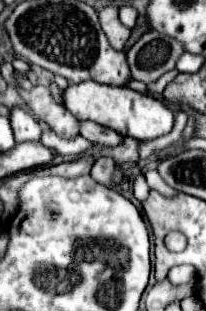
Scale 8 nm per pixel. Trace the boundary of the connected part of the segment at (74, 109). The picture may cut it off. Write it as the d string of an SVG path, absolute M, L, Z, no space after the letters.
M83 81L77 85L69 85L61 93L61 97L63 107L69 109L71 115L77 117L79 121L93 121L105 125L127 137L147 141L167 135L173 129L173 113L163 101L155 99L153 95L137 93L129 87L111 87L111 85L99 85L97 81Z

